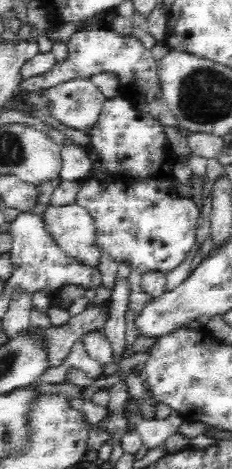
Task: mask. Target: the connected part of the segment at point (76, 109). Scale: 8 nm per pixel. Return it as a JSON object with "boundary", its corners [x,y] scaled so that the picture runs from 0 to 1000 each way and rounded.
{"boundary":[[[388,166],[280,173],[185,194],[228,230],[220,245],[289,271],[384,284],[427,252],[457,205]]]}

